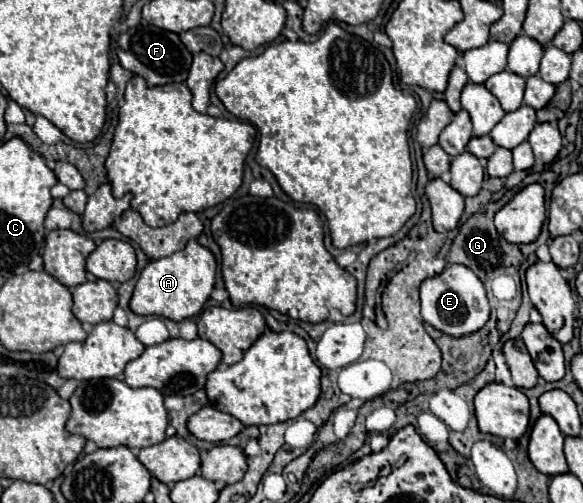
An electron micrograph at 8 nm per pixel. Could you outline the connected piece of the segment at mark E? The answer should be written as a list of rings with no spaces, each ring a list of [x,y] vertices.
[[[448,263],[440,275],[428,277],[420,285],[420,303],[422,303],[424,321],[452,337],[474,333],[488,321],[490,315],[490,305],[482,281],[466,265],[458,263]]]

